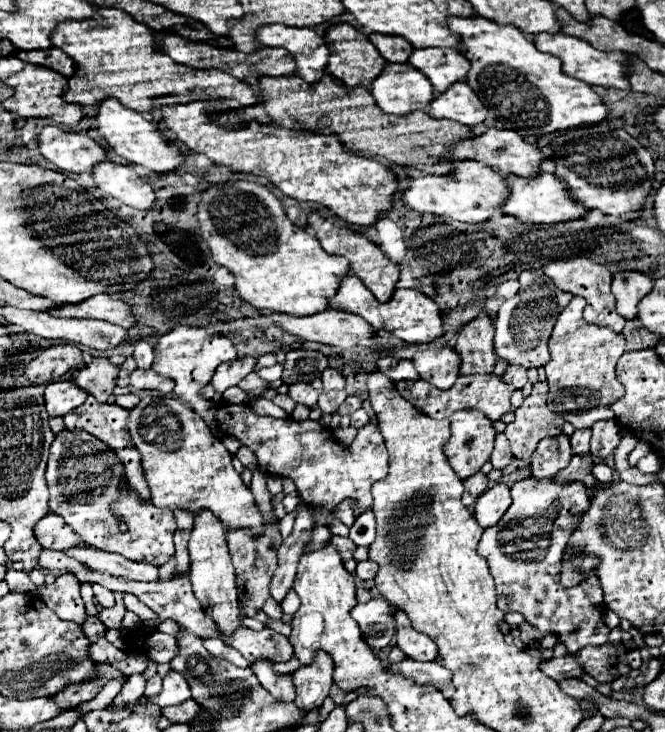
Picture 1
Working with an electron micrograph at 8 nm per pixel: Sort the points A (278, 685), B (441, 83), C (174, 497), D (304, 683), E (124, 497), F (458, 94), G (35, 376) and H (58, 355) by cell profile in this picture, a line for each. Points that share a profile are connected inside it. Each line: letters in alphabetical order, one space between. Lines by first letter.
A
B
C
D
E
F
G H

